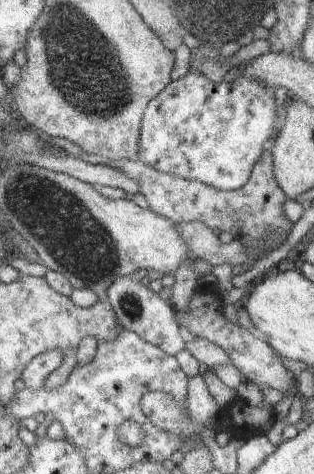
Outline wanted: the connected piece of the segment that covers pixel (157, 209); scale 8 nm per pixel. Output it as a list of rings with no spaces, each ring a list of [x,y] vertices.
[[[269,146],[263,150],[261,157],[254,163],[248,182],[239,189],[233,191],[221,191],[214,187],[205,185],[204,183],[195,180],[186,180],[179,176],[164,174],[150,168],[140,160],[131,161],[124,157],[110,160],[107,164],[109,167],[116,167],[122,172],[125,172],[130,178],[137,180],[140,185],[140,193],[150,203],[151,210],[158,215],[166,217],[173,223],[202,221],[208,226],[220,232],[225,230],[234,236],[238,242],[242,242],[242,246],[255,245],[258,239],[261,239],[270,231],[278,231],[281,234],[281,239],[288,236],[293,224],[284,215],[283,204],[287,200],[286,193],[280,188],[275,172],[273,169],[273,158]]]

